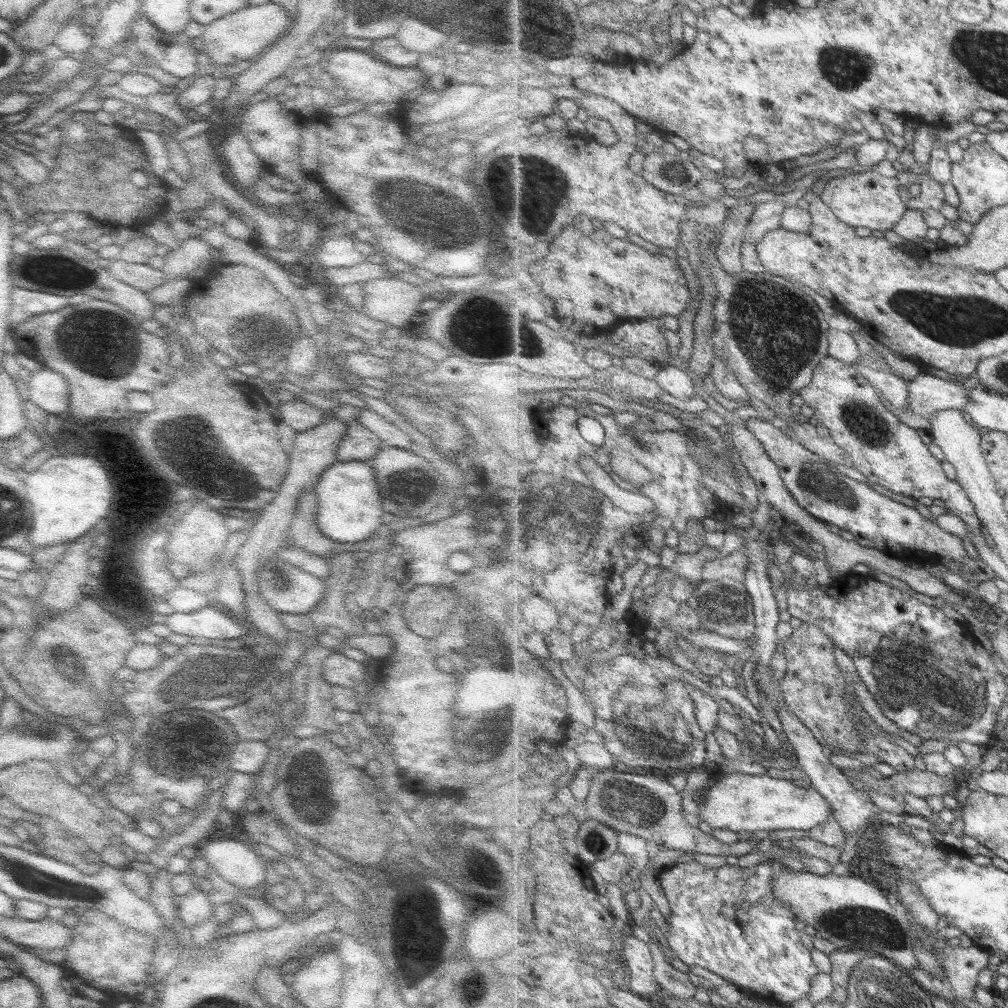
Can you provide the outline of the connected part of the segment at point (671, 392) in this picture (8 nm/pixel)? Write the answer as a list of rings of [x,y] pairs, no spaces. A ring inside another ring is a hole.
[[[672,365],[659,368],[655,377],[659,387],[672,398],[676,397],[681,404],[695,396],[696,389],[687,370],[683,371]]]

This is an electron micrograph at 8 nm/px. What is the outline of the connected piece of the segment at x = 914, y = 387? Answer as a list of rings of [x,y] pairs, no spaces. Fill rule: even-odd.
[[[920,373],[911,383],[909,383],[909,408],[911,413],[931,419],[933,415],[943,410],[961,410],[971,400],[969,395],[970,385],[977,385],[981,390],[987,391],[985,384],[969,383],[955,384],[947,382],[943,376],[931,376]]]

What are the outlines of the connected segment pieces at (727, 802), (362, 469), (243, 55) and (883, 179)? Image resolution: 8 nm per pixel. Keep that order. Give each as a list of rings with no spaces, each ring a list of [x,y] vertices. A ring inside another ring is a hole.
[[[739,771],[725,773],[719,780],[712,780],[704,789],[703,794],[697,794],[699,804],[698,816],[711,829],[732,830],[733,832],[774,832],[775,830],[811,830],[832,816],[832,806],[827,798],[811,785],[799,787],[789,780],[771,778],[768,775],[749,775]]]
[[[371,459],[335,462],[321,473],[314,486],[314,493],[317,499],[317,528],[335,543],[360,542],[371,537],[382,524],[381,515],[384,512]]]
[[[274,2],[256,6],[248,5],[205,26],[198,39],[200,41],[198,47],[201,51],[206,52],[209,61],[213,62],[215,67],[219,64],[222,68],[260,54],[265,47],[271,46],[287,32],[290,27],[289,21],[286,10]]]
[[[873,170],[865,172],[846,173],[830,179],[823,188],[822,201],[849,226],[859,226],[870,230],[885,232],[899,224],[908,211],[908,206],[899,194],[899,180],[896,177],[885,176]]]

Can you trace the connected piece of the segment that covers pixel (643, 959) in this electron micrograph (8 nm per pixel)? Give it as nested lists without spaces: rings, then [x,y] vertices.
[[[630,927],[623,936],[622,958],[624,971],[629,982],[629,990],[636,995],[647,997],[660,987],[654,976],[654,956],[650,944],[632,936]]]

